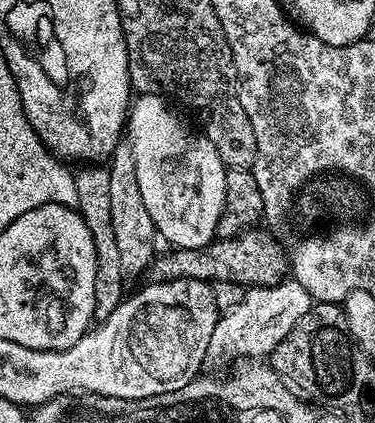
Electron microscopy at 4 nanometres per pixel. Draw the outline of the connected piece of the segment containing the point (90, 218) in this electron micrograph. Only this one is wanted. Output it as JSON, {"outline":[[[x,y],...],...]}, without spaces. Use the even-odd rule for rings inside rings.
{"outline":[[[83,165],[75,171],[77,181],[77,210],[79,216],[89,225],[93,236],[93,249],[97,249],[97,277],[93,281],[93,301],[95,302],[95,319],[102,321],[121,305],[125,298],[123,282],[125,276],[121,269],[121,256],[117,246],[117,236],[113,233],[113,216],[109,201],[109,173],[103,165]]]}

